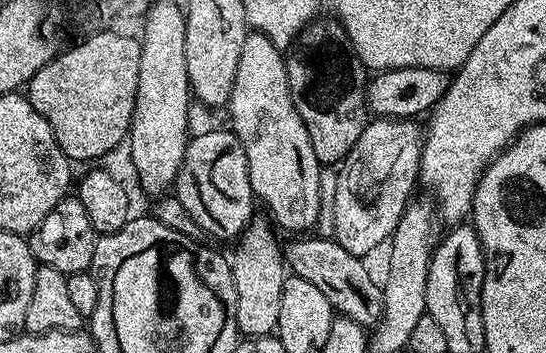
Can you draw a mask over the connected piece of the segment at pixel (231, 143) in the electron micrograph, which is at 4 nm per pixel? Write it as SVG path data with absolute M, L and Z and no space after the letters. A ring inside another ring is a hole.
M229 128L206 130L203 134L195 133L191 137L186 144L184 160L180 164L178 174L174 177L172 194L173 197L180 200L180 204L184 204L188 216L192 216L195 224L202 229L203 235L209 236L211 234L214 238L231 238L231 240L237 239L241 235L242 231L255 217L256 199L250 173L248 172L248 156L242 153L242 145L233 130Z

